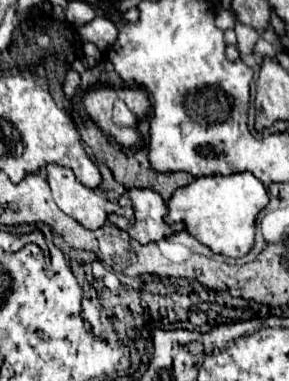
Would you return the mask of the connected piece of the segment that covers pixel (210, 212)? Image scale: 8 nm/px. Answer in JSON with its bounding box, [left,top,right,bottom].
[166,173,268,257]

